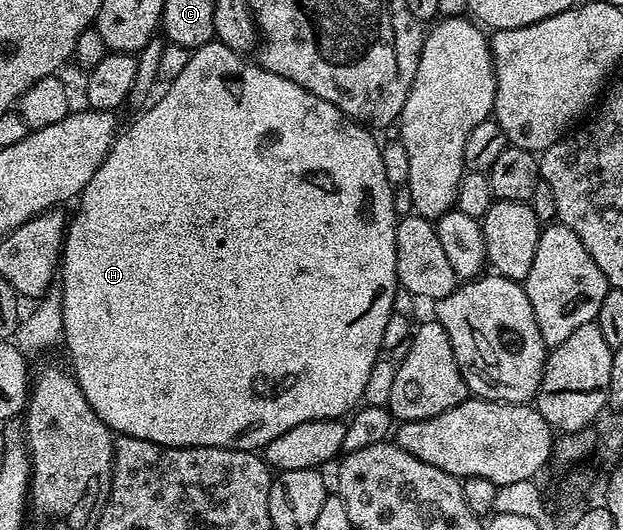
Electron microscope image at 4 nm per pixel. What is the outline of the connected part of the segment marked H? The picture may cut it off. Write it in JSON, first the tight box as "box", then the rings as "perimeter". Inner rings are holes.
{"box":[59,41,399,451],"perimeter":[[[214,41],[196,48],[192,52],[191,62],[183,68],[183,73],[168,84],[161,96],[158,94],[140,112],[141,115],[129,128],[122,130],[113,140],[113,148],[107,153],[103,165],[95,169],[95,177],[81,190],[76,200],[77,212],[73,219],[68,220],[65,241],[59,264],[59,290],[63,305],[63,325],[65,326],[64,350],[69,350],[69,363],[73,376],[77,378],[79,389],[83,389],[83,397],[87,397],[87,405],[95,409],[95,413],[109,426],[109,430],[118,436],[130,435],[143,441],[158,443],[164,447],[226,447],[228,451],[252,451],[264,449],[279,433],[287,433],[287,429],[295,429],[295,425],[320,419],[341,419],[348,416],[364,400],[367,389],[367,377],[371,369],[379,361],[379,353],[383,348],[383,328],[387,326],[390,315],[394,314],[393,302],[397,299],[399,284],[395,261],[395,229],[399,211],[393,208],[394,184],[387,181],[387,173],[383,173],[382,144],[373,140],[374,132],[368,126],[344,115],[339,108],[331,105],[331,101],[323,101],[323,97],[315,97],[307,89],[295,85],[295,81],[287,81],[287,77],[279,77],[256,62],[241,63],[242,56],[220,41]]]}

